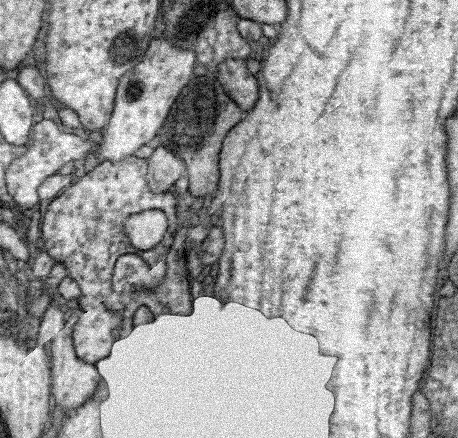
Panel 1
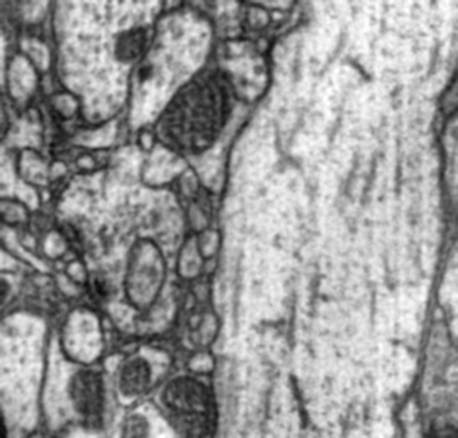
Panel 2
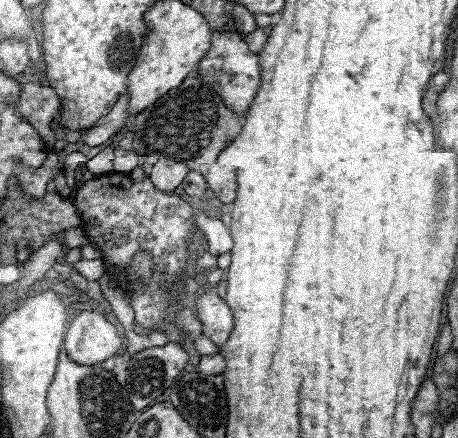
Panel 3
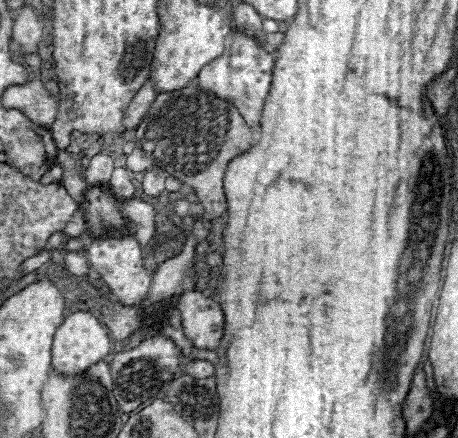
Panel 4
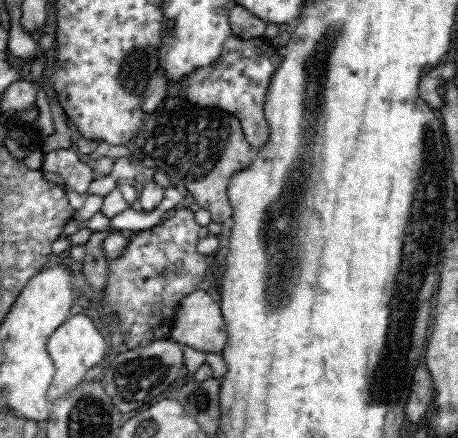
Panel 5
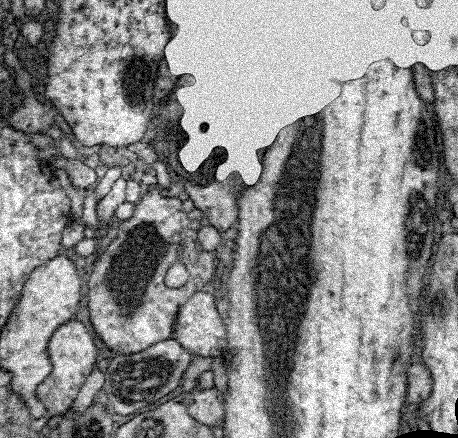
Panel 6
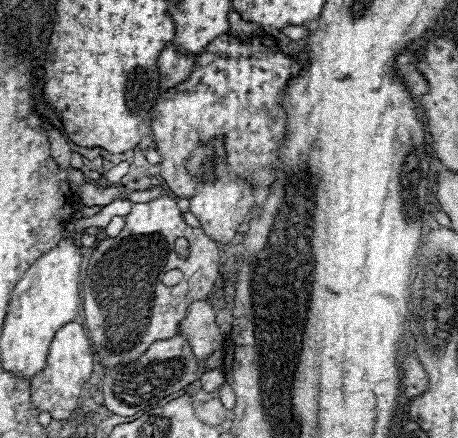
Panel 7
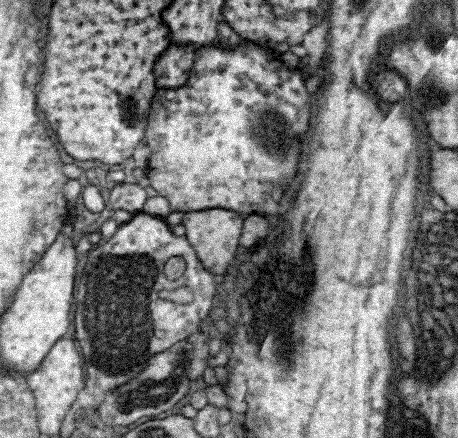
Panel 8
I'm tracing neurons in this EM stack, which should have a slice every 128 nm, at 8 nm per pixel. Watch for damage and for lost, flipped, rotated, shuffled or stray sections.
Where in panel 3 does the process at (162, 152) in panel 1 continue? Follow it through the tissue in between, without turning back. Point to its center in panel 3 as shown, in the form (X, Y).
(167, 175)

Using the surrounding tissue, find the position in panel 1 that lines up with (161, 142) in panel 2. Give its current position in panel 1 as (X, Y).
(152, 156)

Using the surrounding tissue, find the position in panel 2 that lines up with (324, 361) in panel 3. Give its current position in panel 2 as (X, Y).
(313, 362)

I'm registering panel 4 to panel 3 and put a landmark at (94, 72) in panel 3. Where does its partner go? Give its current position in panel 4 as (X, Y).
(105, 71)

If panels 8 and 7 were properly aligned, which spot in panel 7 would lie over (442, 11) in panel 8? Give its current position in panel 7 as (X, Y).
(449, 0)

